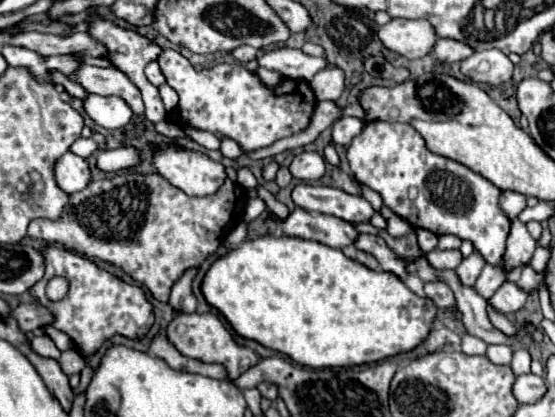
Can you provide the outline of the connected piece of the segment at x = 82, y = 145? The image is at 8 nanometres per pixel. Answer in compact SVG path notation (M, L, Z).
M76 139L74 143L72 143L72 147L70 147L70 151L72 153L76 153L76 155L80 155L80 157L90 157L90 153L94 153L98 149L98 143L96 141L92 141L92 139Z

